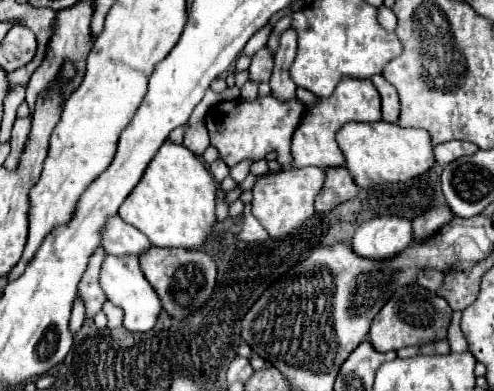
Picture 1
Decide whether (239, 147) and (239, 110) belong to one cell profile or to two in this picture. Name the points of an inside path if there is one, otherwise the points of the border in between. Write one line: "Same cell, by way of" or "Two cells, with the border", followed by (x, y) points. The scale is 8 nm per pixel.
Same cell, by way of (240, 128)

